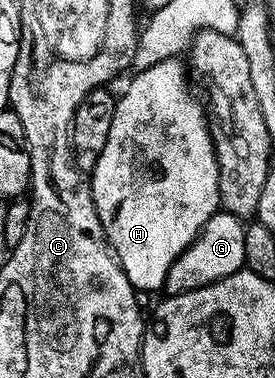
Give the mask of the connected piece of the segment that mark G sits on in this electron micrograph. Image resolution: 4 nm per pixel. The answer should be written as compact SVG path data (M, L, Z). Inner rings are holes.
M225 210L214 213L205 223L197 238L186 247L180 257L169 267L163 289L169 296L178 296L182 292L191 292L192 289L203 288L214 281L241 271L245 267L244 234L245 223L239 216Z

